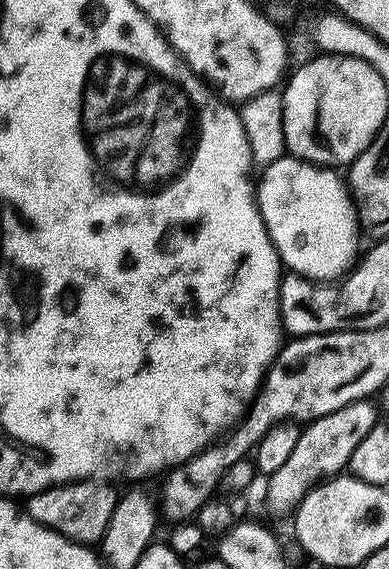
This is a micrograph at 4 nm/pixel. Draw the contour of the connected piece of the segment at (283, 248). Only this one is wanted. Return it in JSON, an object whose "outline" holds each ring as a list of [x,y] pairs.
{"outline":[[[285,156],[277,160],[277,162],[271,162],[269,166],[263,167],[261,176],[258,178],[258,189],[256,190],[256,200],[260,208],[260,215],[264,217],[264,227],[268,230],[268,235],[272,238],[272,246],[278,253],[280,253],[280,261],[285,267],[288,266],[293,275],[307,278],[309,280],[315,280],[321,284],[327,283],[329,280],[340,280],[345,277],[353,269],[354,263],[357,261],[358,253],[356,249],[360,246],[360,230],[362,234],[362,222],[358,217],[358,207],[350,193],[349,187],[346,185],[345,179],[340,178],[335,169],[325,168],[315,165],[310,162],[303,162],[300,158],[294,158],[291,156]]]}

